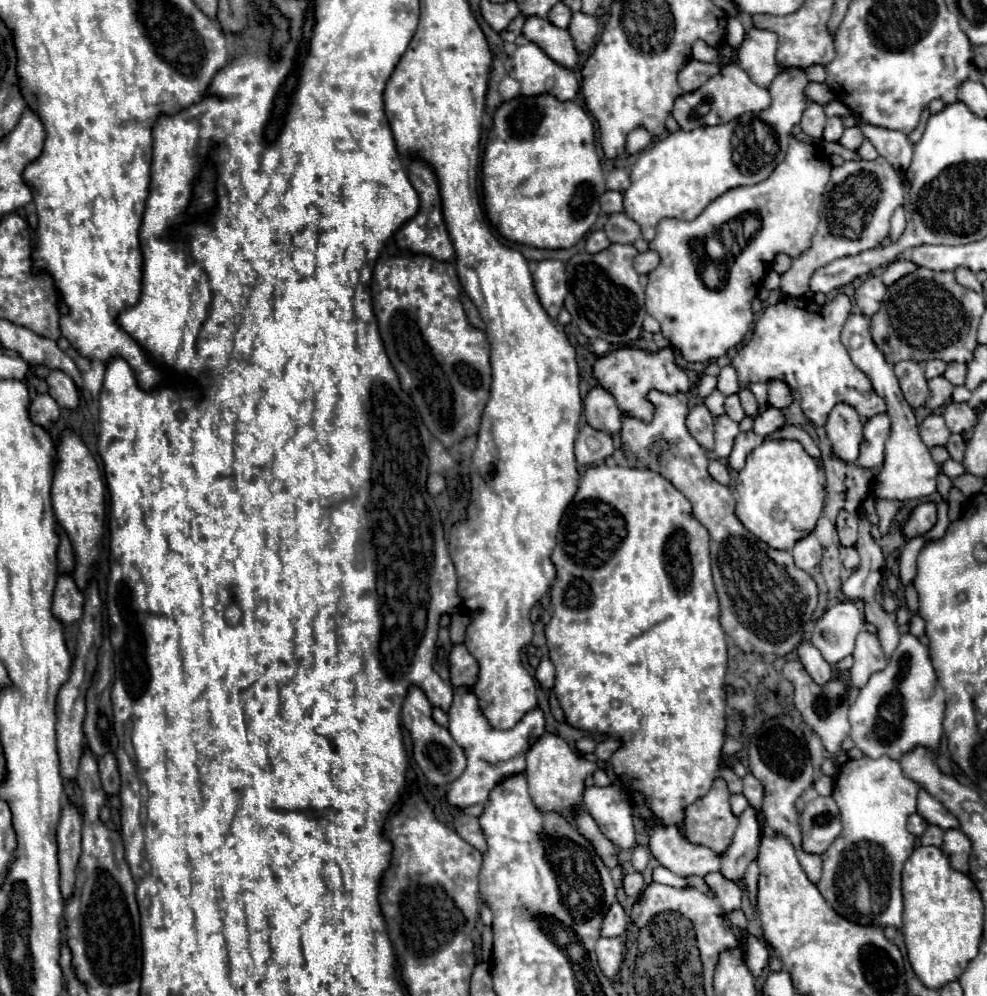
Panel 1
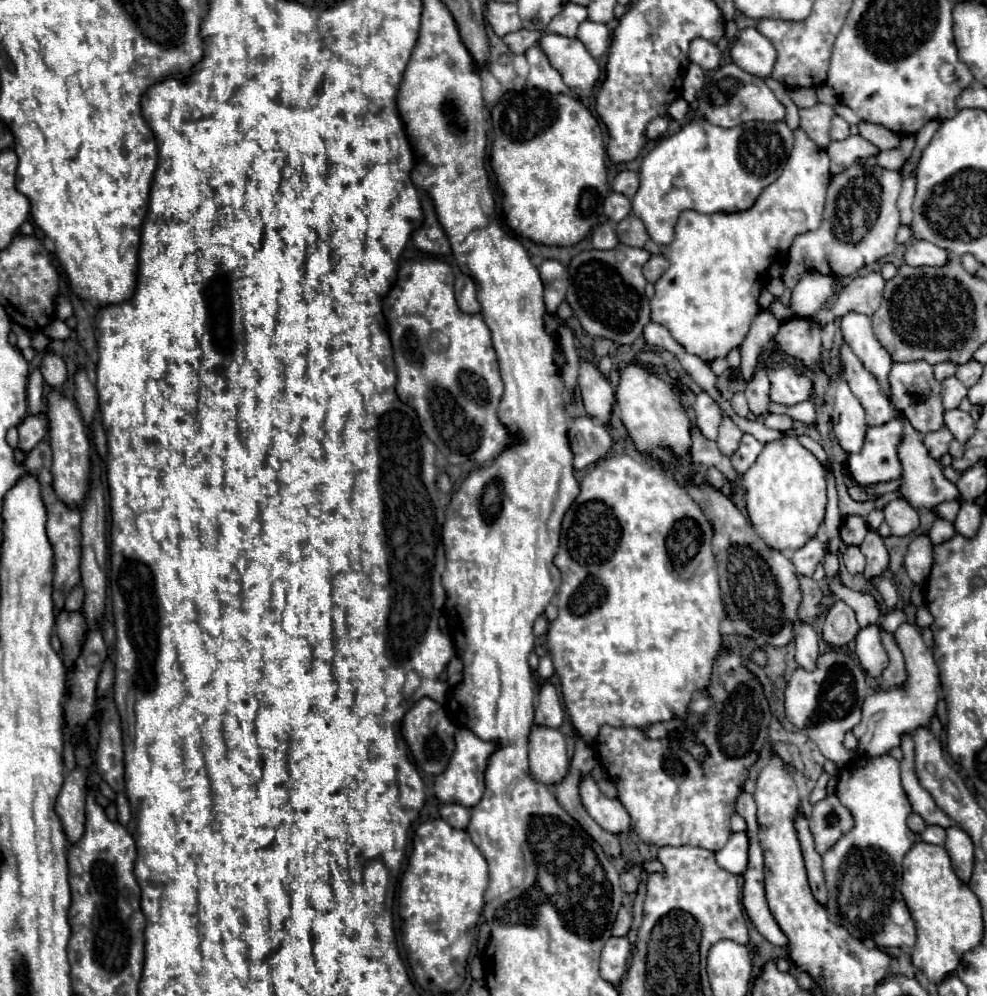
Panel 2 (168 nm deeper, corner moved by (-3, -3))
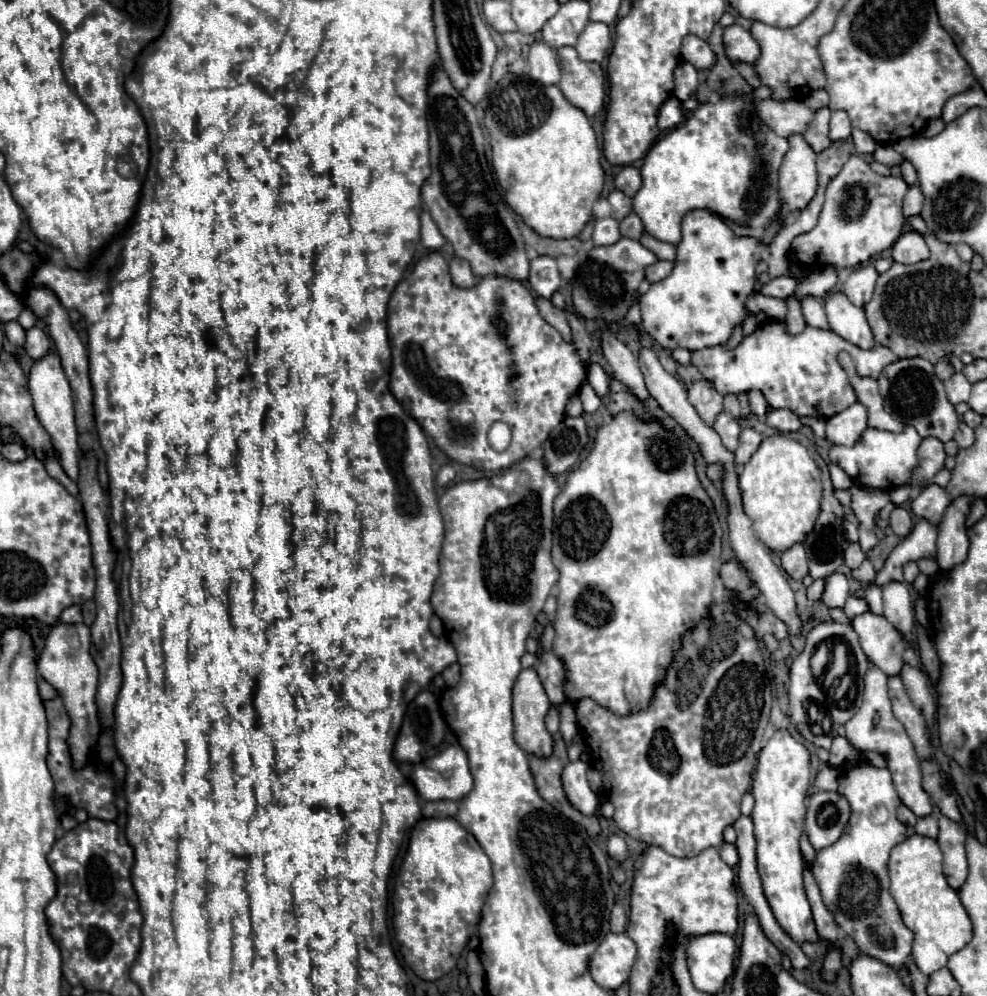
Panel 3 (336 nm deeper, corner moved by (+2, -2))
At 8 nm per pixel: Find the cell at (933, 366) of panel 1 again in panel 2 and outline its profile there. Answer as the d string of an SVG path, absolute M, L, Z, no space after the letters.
M937 363L935 367L933 367L933 371L935 371L935 379L937 381L943 381L943 379L947 379L947 377L951 377L951 375L955 375L955 365L953 363Z

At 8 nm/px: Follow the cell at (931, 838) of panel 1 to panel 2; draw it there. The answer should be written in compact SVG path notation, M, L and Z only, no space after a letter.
M929 825L921 833L921 841L933 843L933 845L945 845L945 829L943 827L937 827L937 825Z

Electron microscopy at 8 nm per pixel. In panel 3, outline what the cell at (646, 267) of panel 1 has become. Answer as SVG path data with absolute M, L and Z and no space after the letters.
M658 260L654 266L646 268L646 280L648 282L660 282L660 280L664 280L672 272L672 268L674 268L674 262Z

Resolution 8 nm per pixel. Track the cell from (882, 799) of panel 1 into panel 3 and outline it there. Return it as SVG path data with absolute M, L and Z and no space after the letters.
M868 762L844 772L840 776L838 792L852 806L850 822L838 842L818 852L812 874L826 908L832 912L838 926L852 936L860 952L894 970L902 970L910 956L914 934L902 924L898 906L888 892L888 856L890 850L906 838L906 826L896 818L900 798L894 790L888 768L874 768Z

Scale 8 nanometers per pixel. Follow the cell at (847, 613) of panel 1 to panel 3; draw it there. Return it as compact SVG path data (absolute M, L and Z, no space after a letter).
M834 572L834 574L830 574L828 578L824 578L822 602L824 602L828 608L844 606L846 600L848 600L848 596L850 596L850 590L848 590L848 580L846 580L844 574Z

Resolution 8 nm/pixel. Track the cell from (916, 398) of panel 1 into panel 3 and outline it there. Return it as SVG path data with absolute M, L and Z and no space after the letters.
M908 358L898 360L886 366L878 378L880 394L884 398L886 412L902 422L904 426L914 426L922 438L938 438L940 442L952 440L958 428L958 414L950 400L946 398L942 380L934 374L934 364L924 358Z

